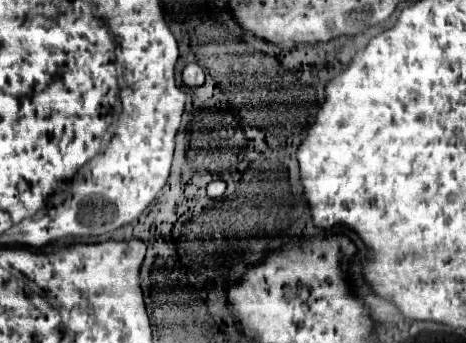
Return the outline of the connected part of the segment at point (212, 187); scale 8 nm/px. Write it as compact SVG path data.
M219 178L213 180L209 186L207 186L207 194L209 194L209 198L217 199L221 198L226 190L227 184L226 182Z

